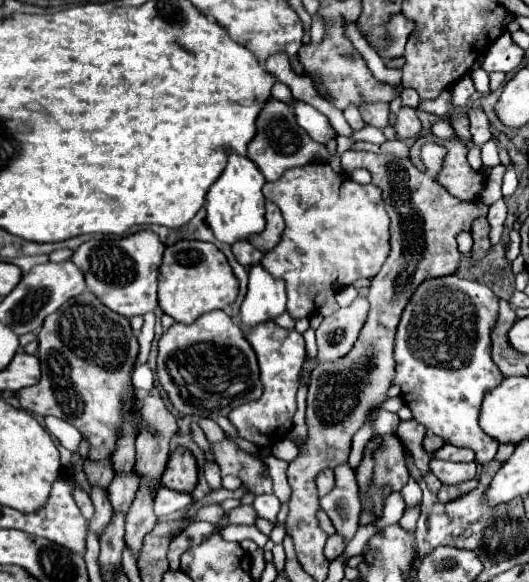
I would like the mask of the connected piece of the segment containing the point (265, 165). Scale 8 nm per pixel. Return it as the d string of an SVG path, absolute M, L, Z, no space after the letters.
M270 97L264 103L264 107L256 119L256 135L248 143L248 157L258 165L258 169L266 177L266 181L278 179L278 175L282 175L282 171L286 171L290 167L300 167L304 163L310 163L320 153L320 149L324 149L324 159L328 159L330 153L328 153L326 145L310 139L310 135L296 123L294 109L288 103L278 101L274 97Z

